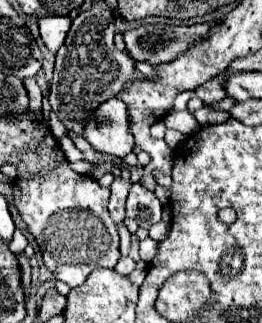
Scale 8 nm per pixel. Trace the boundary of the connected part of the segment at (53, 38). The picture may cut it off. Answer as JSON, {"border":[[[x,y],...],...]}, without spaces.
{"border":[[[48,17],[48,19],[40,19],[40,37],[42,43],[48,47],[50,53],[56,55],[56,51],[62,47],[66,33],[70,29],[70,19],[68,17]]]}

